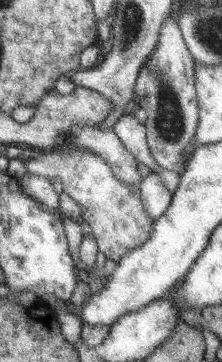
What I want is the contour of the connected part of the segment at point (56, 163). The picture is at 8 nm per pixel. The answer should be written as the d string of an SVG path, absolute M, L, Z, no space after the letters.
M64 145L45 151L26 164L27 172L43 178L61 178L62 188L77 202L82 210L82 219L91 227L98 241L100 253L116 263L130 250L139 248L154 230L154 219L143 205L139 187L130 186L115 177L109 163L93 152Z

